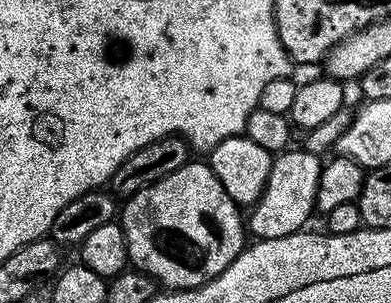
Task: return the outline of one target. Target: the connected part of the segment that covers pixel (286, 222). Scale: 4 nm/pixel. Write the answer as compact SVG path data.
M288 148L274 155L269 180L245 218L250 237L255 240L277 240L281 236L300 233L306 227L303 225L310 220L311 214L316 213L317 184L321 180L322 171L320 155L302 148Z

